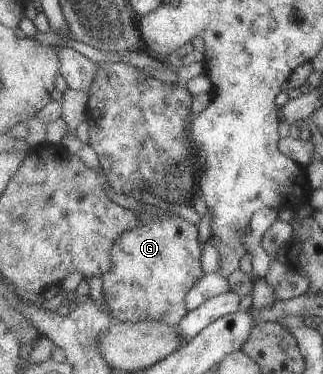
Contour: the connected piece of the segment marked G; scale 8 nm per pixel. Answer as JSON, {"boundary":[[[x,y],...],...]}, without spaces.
{"boundary":[[[133,210],[138,216],[138,221],[141,223],[137,228],[132,228],[126,230],[119,235],[116,243],[113,245],[110,258],[110,271],[107,271],[103,276],[104,285],[104,299],[106,301],[106,306],[110,310],[110,316],[116,318],[119,322],[143,322],[146,320],[152,320],[155,322],[160,322],[169,326],[177,326],[189,313],[186,298],[189,291],[198,285],[203,279],[205,271],[203,271],[203,263],[201,263],[201,257],[203,257],[203,243],[199,241],[199,227],[195,223],[189,223],[187,219],[181,217],[169,217],[168,213],[162,213],[161,217],[151,213],[151,211],[143,210]]]}

